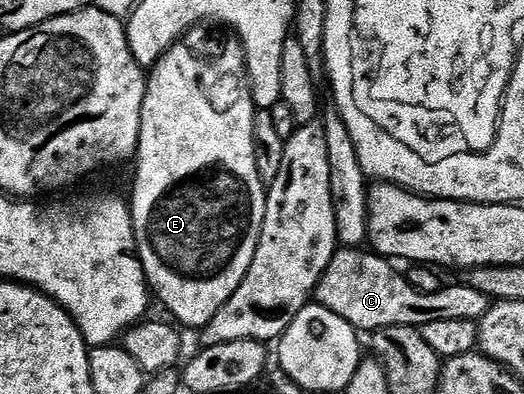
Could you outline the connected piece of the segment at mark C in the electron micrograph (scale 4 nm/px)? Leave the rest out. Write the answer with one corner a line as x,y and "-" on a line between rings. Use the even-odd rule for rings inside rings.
341,246
316,286
314,296
315,302
330,309
330,313
338,313
357,332
375,333
387,327
419,329
430,321
478,321
488,312
489,296
470,289
467,282
460,281
453,287
442,285
434,293
426,293
410,285
407,274
399,275
385,256
364,250
359,246

